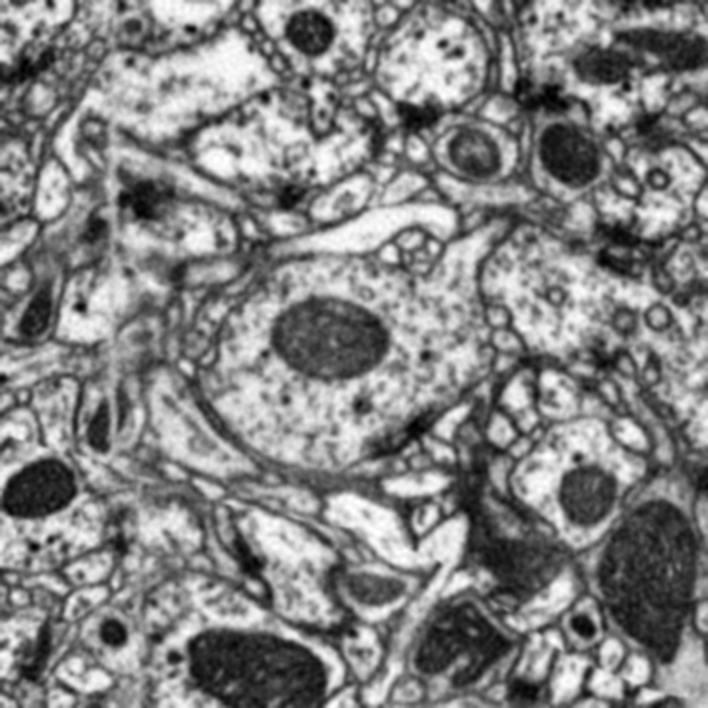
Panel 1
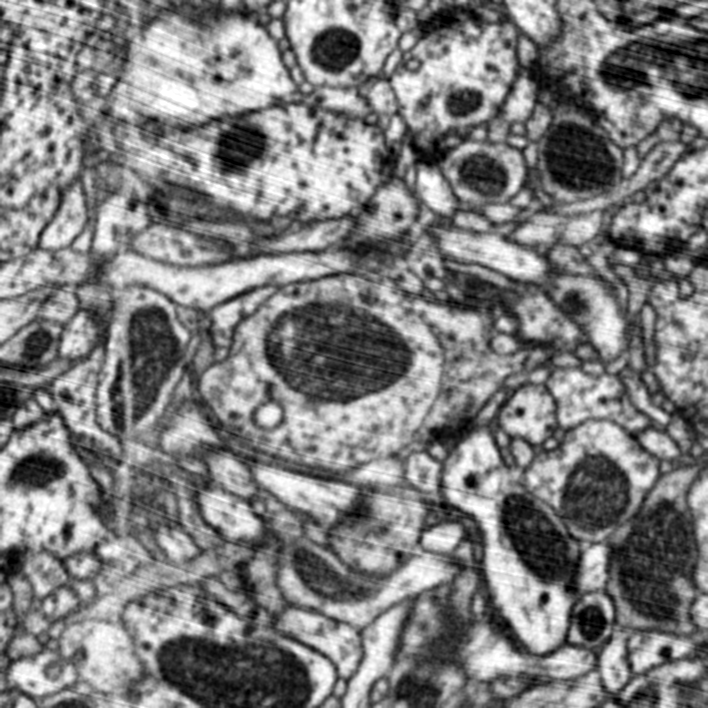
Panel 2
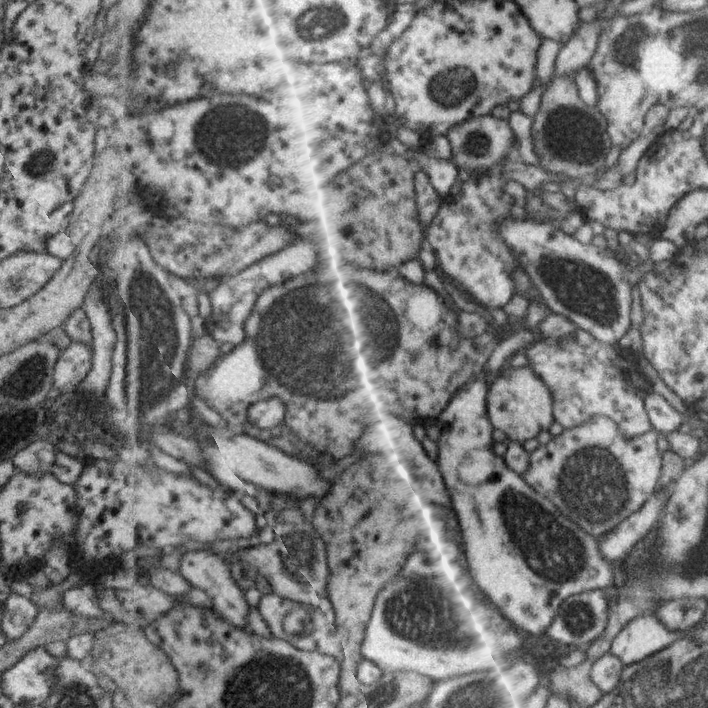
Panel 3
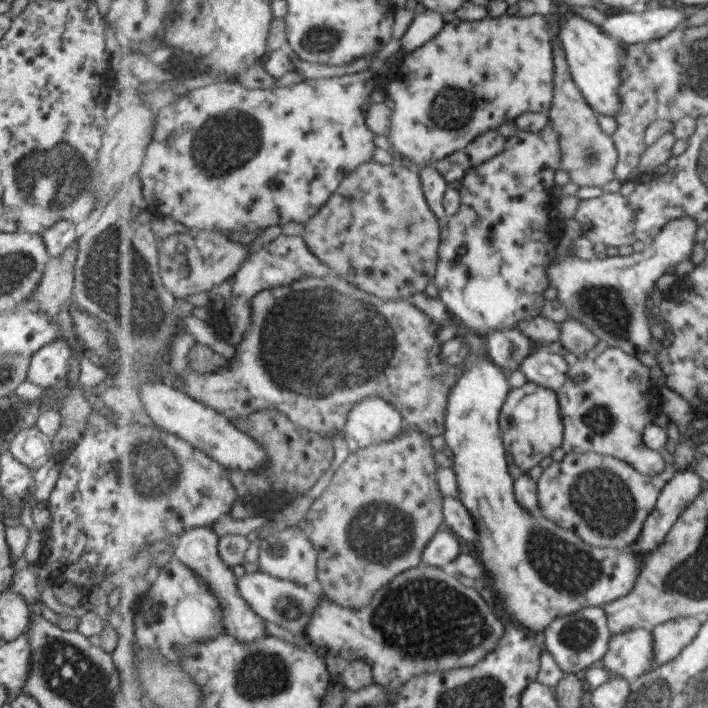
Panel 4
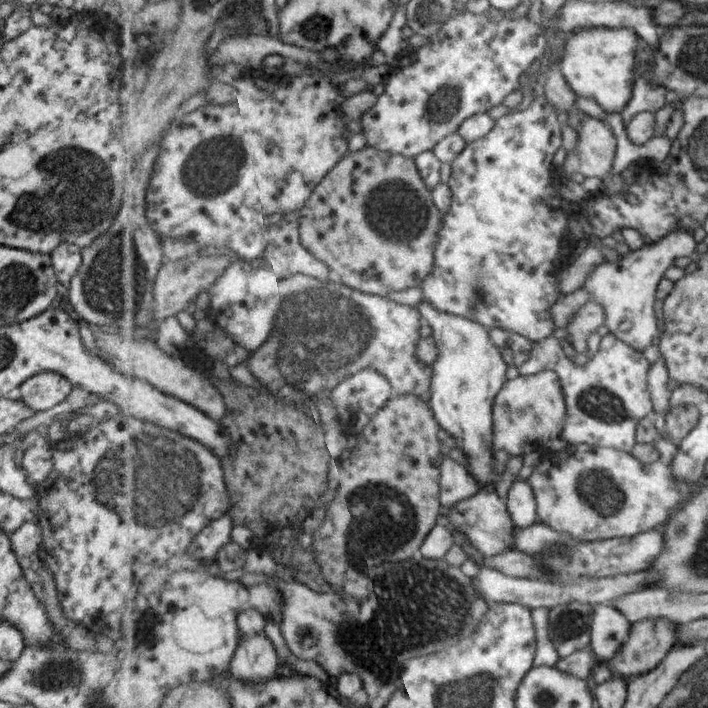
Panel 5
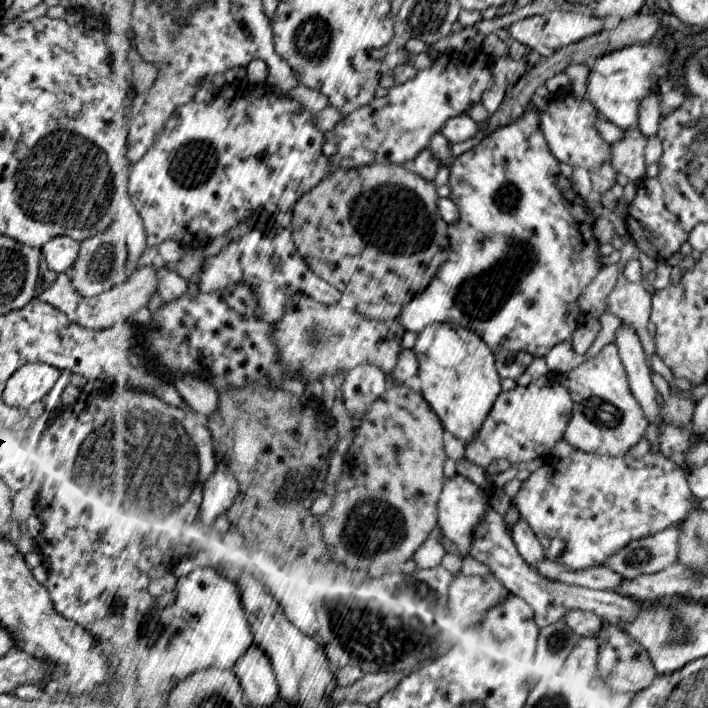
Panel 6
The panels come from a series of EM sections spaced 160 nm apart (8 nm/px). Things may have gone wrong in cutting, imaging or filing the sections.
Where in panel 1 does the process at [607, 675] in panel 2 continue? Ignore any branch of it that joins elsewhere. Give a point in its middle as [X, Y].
[612, 653]

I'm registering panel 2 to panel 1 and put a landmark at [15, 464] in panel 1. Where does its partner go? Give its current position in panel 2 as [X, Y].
[8, 445]

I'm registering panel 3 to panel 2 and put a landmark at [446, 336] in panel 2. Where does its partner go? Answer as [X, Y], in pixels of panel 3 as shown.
[437, 310]

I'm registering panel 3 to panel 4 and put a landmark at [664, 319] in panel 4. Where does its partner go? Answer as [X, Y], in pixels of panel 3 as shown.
[656, 304]

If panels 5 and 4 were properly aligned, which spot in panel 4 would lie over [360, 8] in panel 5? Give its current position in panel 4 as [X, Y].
[363, 19]

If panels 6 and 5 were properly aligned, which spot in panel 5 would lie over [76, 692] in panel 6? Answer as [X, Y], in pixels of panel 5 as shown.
[73, 700]

